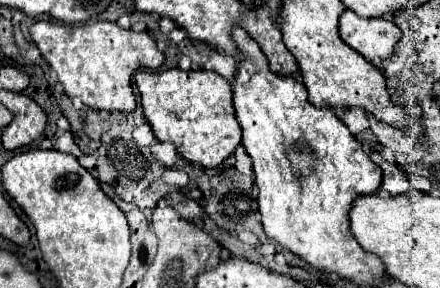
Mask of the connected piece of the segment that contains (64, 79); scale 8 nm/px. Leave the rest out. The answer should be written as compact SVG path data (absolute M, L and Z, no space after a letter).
M35 22L31 38L43 58L57 72L59 82L69 98L81 98L85 106L107 112L133 112L137 102L131 78L137 70L157 70L165 62L165 54L147 32L133 32L115 22L91 22L83 26L67 26L55 22Z

